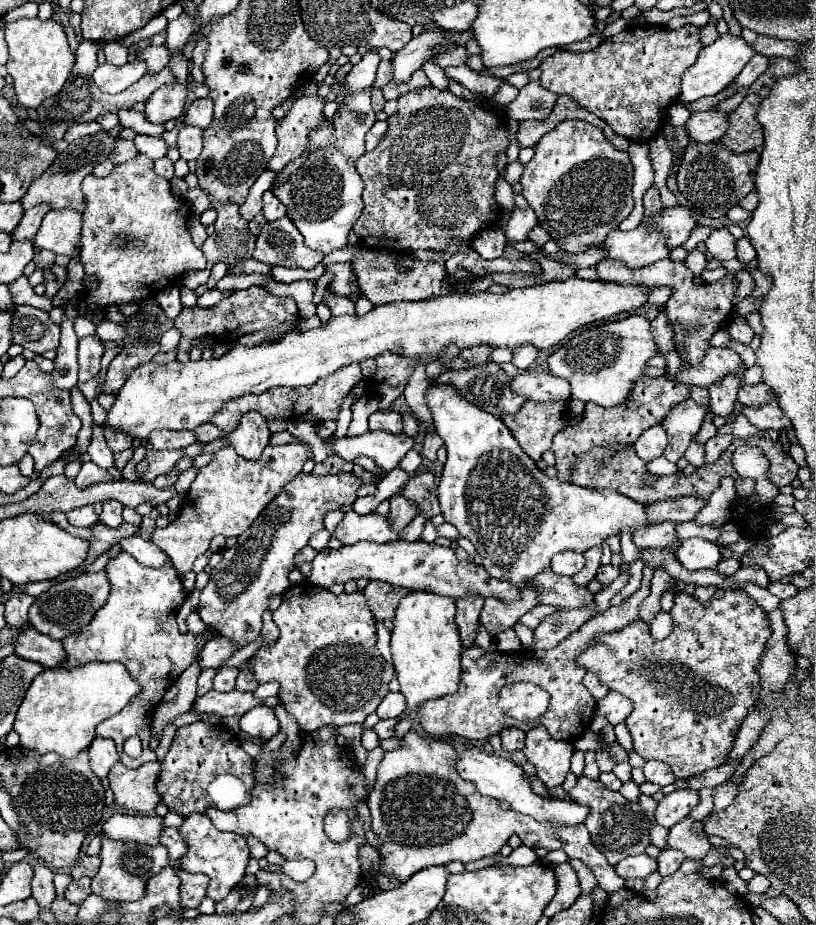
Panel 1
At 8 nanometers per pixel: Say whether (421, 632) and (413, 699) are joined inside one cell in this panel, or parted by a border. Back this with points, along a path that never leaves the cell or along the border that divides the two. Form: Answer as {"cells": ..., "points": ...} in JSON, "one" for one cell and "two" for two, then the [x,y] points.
{"cells":"one","points":[[428,664]]}

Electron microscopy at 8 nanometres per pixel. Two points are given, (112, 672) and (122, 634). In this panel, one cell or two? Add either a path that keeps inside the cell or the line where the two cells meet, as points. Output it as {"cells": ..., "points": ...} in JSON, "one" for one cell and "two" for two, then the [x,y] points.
{"cells":"two","points":[[73,668],[96,661],[123,664],[129,671],[129,676],[140,686],[140,692],[136,693],[136,696],[133,696],[129,703],[120,711]]}

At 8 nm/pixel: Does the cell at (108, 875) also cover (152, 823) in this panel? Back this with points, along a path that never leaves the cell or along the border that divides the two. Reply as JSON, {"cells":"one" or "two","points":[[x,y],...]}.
{"cells":"two","points":[[103,833],[113,840],[126,843],[146,844],[147,846],[157,846],[159,844]]}

